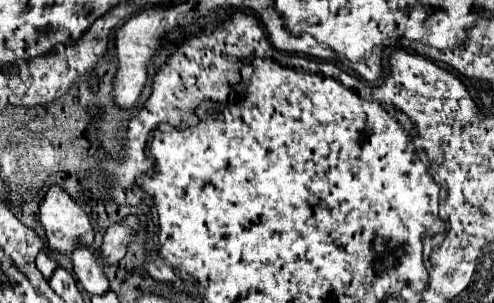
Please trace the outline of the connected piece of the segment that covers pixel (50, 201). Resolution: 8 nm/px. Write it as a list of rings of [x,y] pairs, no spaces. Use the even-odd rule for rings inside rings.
[[[53,184],[47,190],[41,202],[39,220],[45,228],[51,250],[71,254],[77,238],[81,238],[85,244],[93,242],[93,226],[87,212],[59,184]]]

